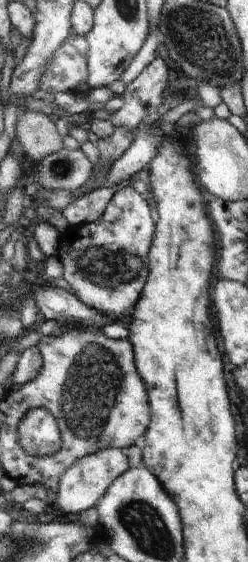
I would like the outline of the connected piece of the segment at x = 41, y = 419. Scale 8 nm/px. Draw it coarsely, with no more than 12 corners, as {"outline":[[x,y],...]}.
{"outline":[[46,407],[20,420],[18,442],[30,456],[60,450],[60,429]]}

